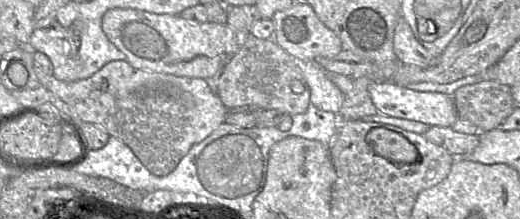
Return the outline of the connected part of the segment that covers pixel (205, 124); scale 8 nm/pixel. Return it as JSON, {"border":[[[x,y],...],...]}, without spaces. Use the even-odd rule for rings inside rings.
{"border":[[[127,60],[111,61],[87,79],[60,81],[35,64],[35,73],[47,90],[60,97],[78,122],[92,123],[131,148],[141,163],[154,175],[166,176],[179,164],[190,148],[203,141],[225,122],[227,108],[202,78],[182,77],[137,69]]]}

